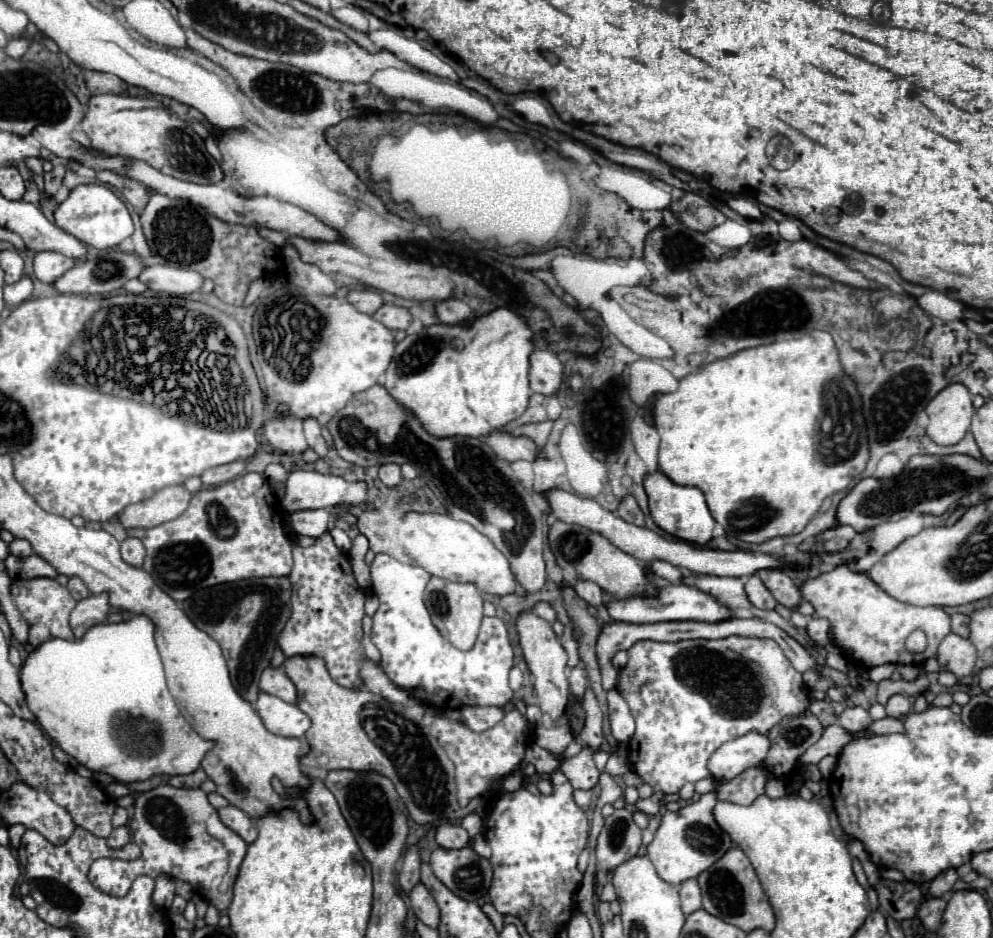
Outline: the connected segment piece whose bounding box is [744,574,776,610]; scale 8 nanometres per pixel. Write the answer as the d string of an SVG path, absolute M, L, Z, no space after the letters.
M754 574L746 578L746 594L748 600L756 606L756 608L776 608L776 600L772 596L772 592L768 592L768 588L764 588L764 582Z

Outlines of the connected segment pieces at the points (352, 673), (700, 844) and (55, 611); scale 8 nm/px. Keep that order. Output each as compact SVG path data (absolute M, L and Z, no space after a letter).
M330 534L318 538L312 546L294 546L294 568L290 572L292 582L292 614L276 646L286 658L292 656L318 656L326 662L326 668L340 686L360 690L364 684L360 680L360 648L362 648L362 618L364 618L364 598L352 568L344 568L340 562L346 558L344 552L334 546Z
M710 790L708 794L702 794L700 800L680 808L678 812L666 812L662 816L660 828L648 846L648 858L656 866L658 876L668 884L682 884L684 880L698 878L700 872L708 870L716 860L720 860L720 856L724 856L724 852L732 848L730 836L716 824L716 818L712 816L716 802L716 790Z
M32 578L32 580L14 580L10 592L18 610L22 612L22 616L30 626L27 643L33 648L27 648L29 653L38 647L38 644L50 638L64 638L64 640L74 638L68 626L68 616L76 606L76 600L70 596L66 586L60 586L56 580L48 580L48 578Z

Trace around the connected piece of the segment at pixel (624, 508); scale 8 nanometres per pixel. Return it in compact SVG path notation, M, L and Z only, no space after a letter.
M626 496L620 506L618 506L618 512L616 512L622 520L630 522L630 524L636 524L636 526L644 526L644 514L638 506L638 502L632 498L632 496Z

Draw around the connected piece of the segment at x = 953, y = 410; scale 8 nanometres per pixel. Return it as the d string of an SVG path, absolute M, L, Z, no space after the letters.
M950 384L926 406L930 418L926 428L928 438L940 446L958 444L970 430L974 412L968 388L962 384Z

